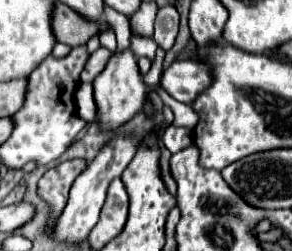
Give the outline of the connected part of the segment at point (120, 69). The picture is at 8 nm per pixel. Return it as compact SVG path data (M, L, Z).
M125 50L123 54L113 54L105 70L93 80L93 90L95 90L95 104L97 104L97 124L101 132L115 132L123 124L127 124L137 112L141 112L145 94L149 88L143 84L143 76L139 74L137 60L131 50Z

